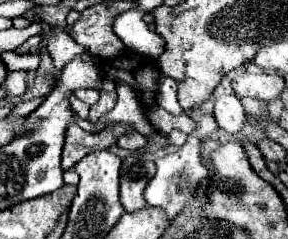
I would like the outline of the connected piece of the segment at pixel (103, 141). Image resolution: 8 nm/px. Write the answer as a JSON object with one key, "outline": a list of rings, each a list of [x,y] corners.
{"outline":[[[115,122],[115,128],[109,130],[101,130],[99,134],[87,134],[85,130],[81,130],[77,124],[71,124],[71,128],[67,128],[65,134],[65,146],[63,146],[63,170],[73,168],[83,156],[87,156],[89,152],[95,150],[105,150],[107,146],[115,144],[117,138],[129,128],[129,124],[125,122]]]}

